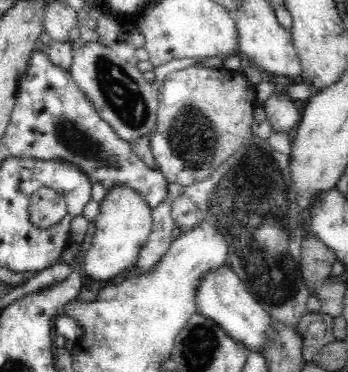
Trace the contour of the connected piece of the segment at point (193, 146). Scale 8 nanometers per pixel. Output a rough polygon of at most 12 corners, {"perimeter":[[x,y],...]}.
{"perimeter":[[196,65],[160,85],[167,182],[206,180],[254,138],[255,86]]}

